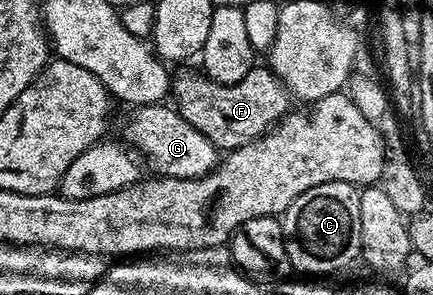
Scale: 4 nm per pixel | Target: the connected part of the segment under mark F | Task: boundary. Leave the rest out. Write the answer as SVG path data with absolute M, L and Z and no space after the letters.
M264 64L253 65L250 72L246 72L246 76L242 76L242 80L238 84L218 84L214 79L208 77L203 72L197 74L176 74L174 81L171 83L171 97L176 97L175 105L180 111L180 115L190 124L194 124L194 128L198 128L198 132L202 132L202 136L206 136L216 146L217 151L227 152L237 150L246 144L258 141L262 135L268 133L285 114L289 113L290 95L285 88L282 79L279 78L274 71Z

